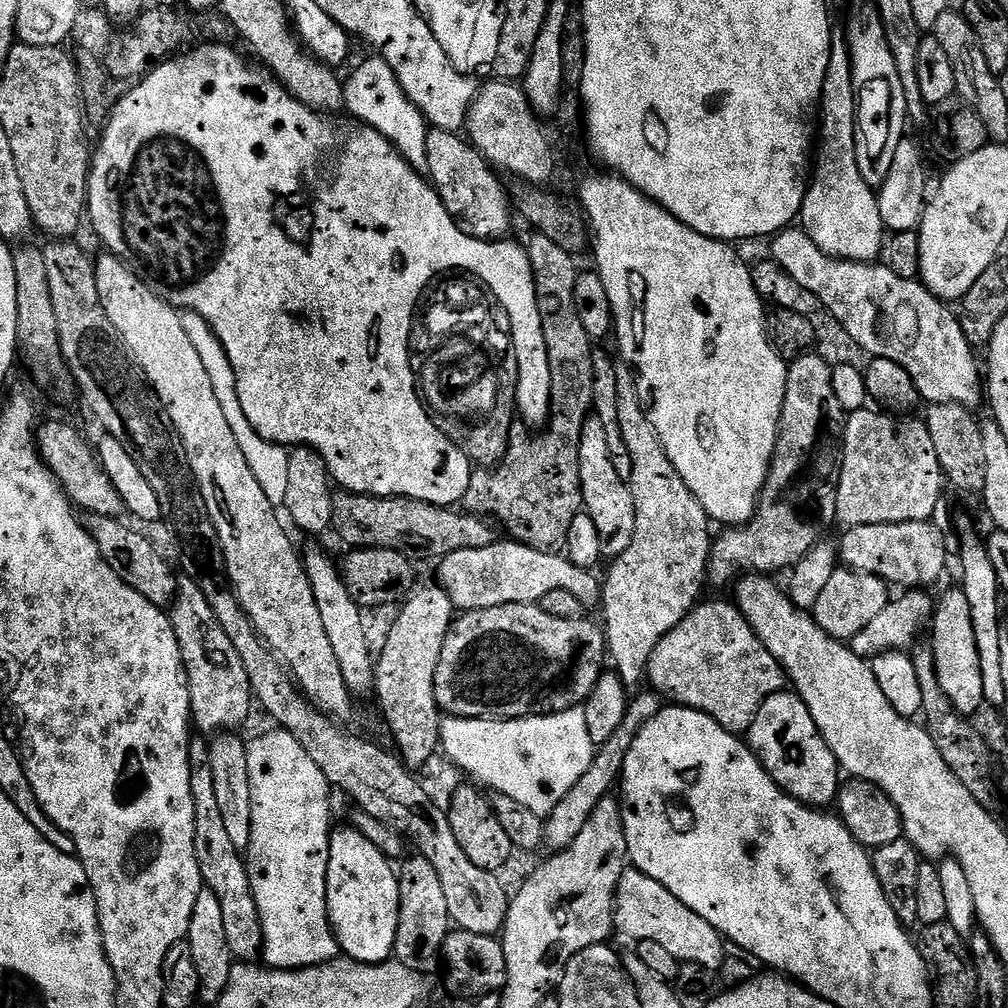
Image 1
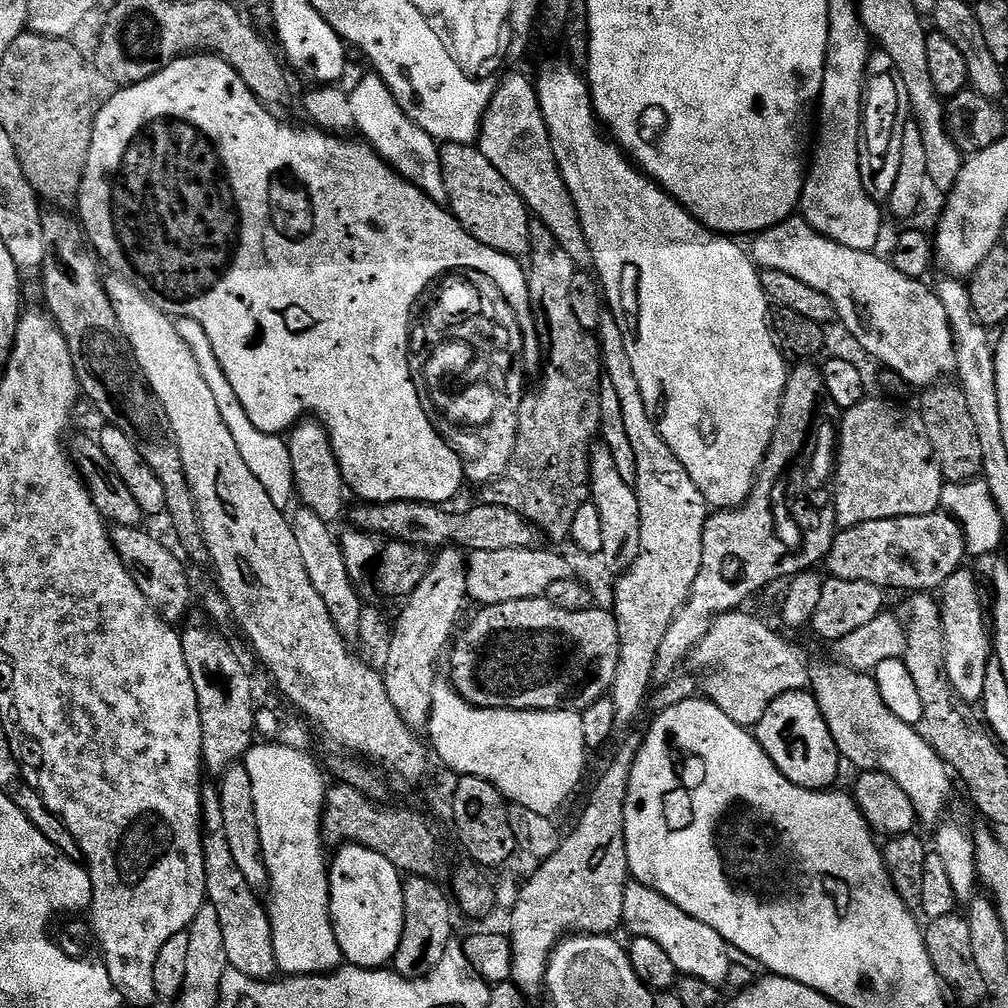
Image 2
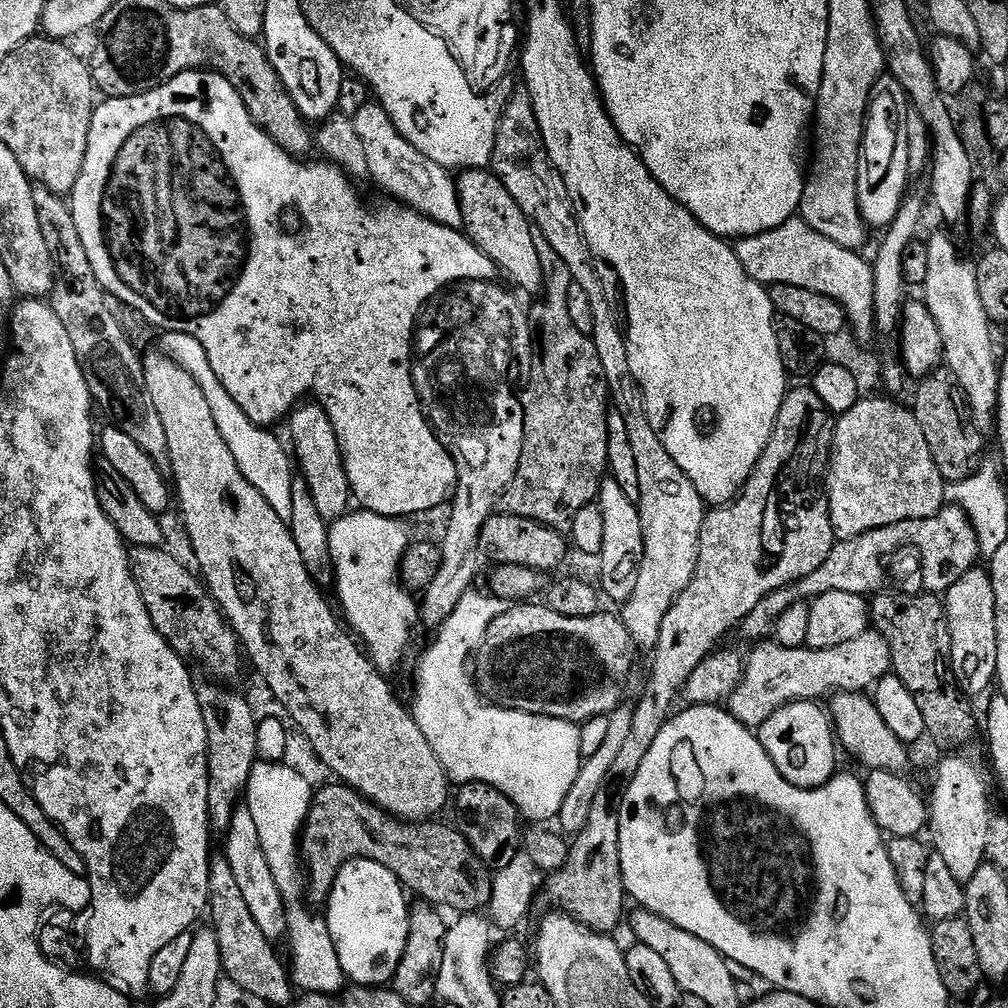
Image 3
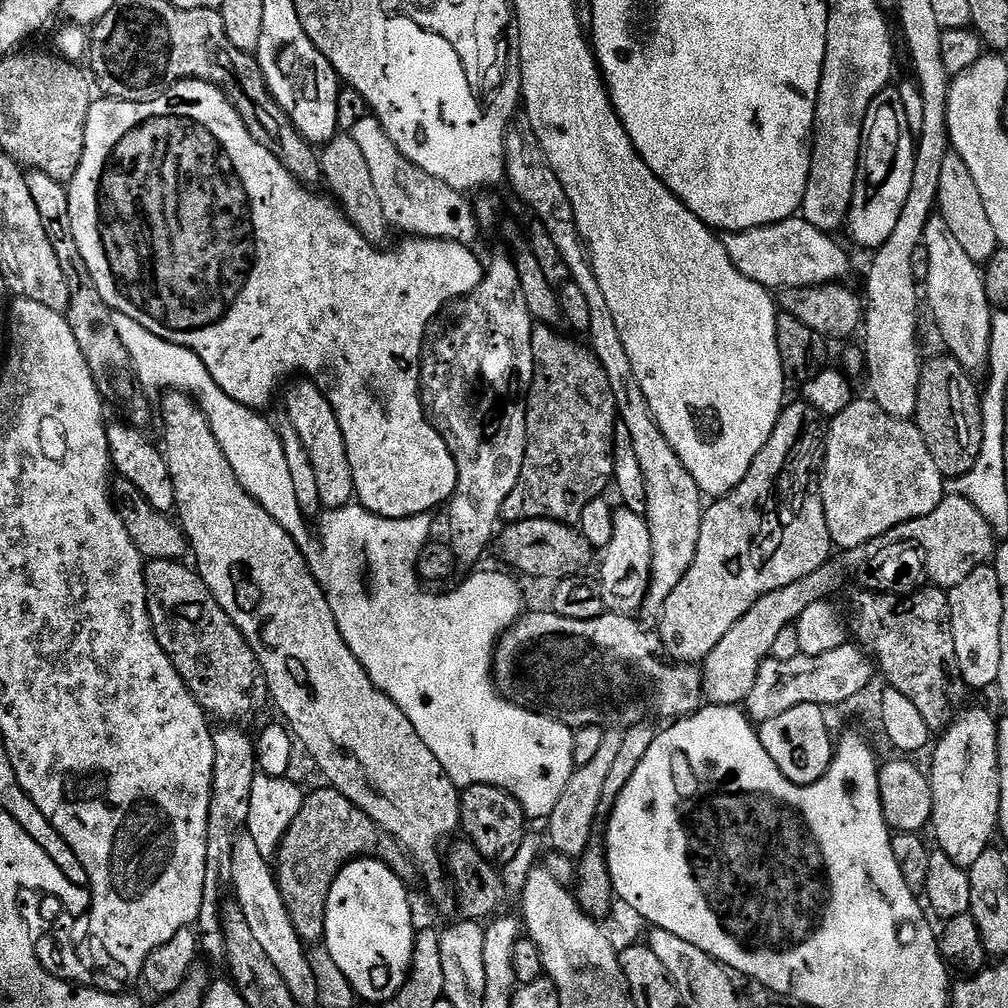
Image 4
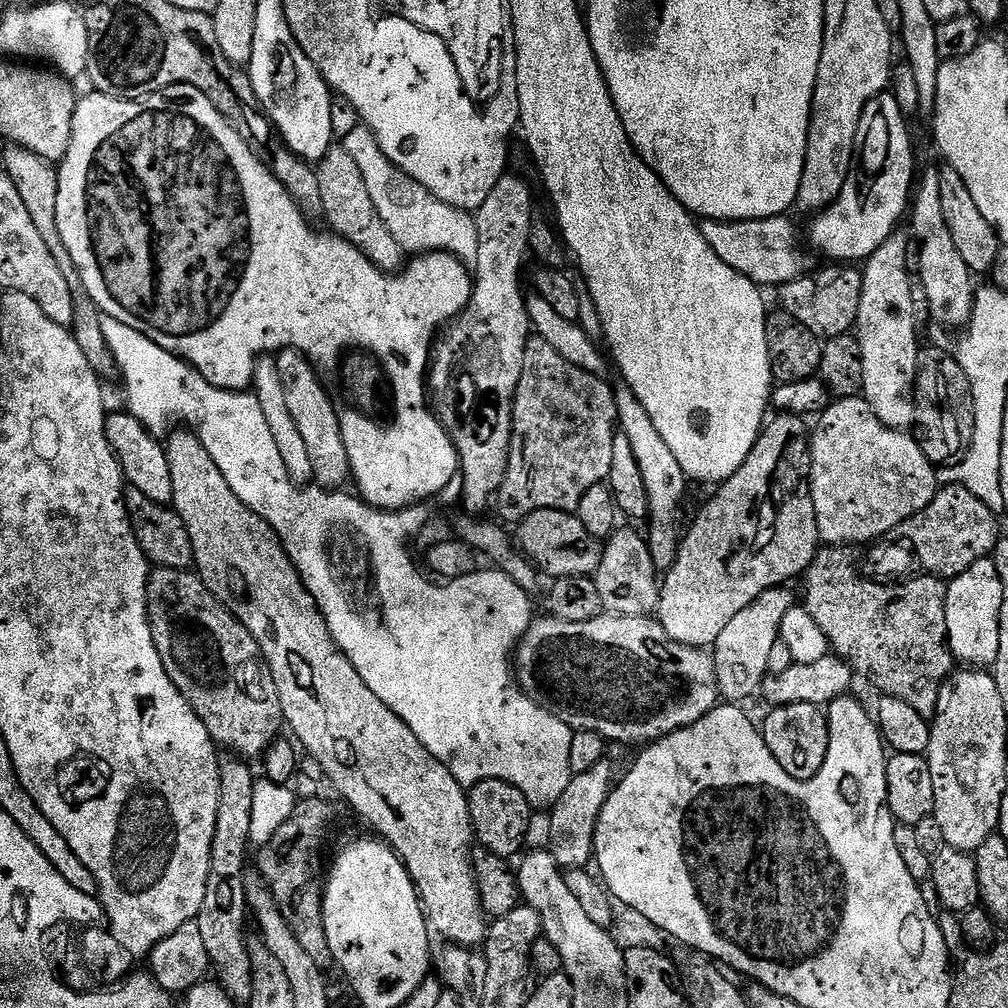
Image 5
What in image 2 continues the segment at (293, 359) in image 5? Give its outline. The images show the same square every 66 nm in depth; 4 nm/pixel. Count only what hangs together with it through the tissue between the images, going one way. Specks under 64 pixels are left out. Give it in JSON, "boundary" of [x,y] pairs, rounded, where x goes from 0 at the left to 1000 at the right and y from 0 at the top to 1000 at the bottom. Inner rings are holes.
{"boundary":[[[310,415],[303,416],[290,426],[284,439],[290,455],[292,488],[297,499],[301,503],[307,504],[315,514],[331,518],[336,514],[337,507],[341,504],[343,481],[321,422]]]}

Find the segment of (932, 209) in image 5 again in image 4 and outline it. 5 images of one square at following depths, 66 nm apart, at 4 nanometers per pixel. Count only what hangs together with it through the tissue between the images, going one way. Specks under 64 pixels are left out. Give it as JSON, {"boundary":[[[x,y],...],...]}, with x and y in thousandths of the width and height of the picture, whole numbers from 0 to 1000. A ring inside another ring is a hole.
{"boundary":[[[922,214],[917,225],[917,237],[915,239],[915,254],[921,257],[921,306],[925,309],[925,317],[937,336],[939,352],[948,356],[961,371],[973,368],[978,357],[978,342],[982,332],[982,303],[976,287],[976,271],[973,263],[967,262],[963,256],[954,249],[954,244],[946,240],[938,220],[932,214]]]}

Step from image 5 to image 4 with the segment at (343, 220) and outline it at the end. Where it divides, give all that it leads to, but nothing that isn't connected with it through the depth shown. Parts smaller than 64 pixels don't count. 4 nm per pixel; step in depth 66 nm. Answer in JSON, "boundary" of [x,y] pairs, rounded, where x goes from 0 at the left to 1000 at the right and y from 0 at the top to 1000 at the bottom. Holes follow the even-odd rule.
{"boundary":[[[343,131],[334,132],[330,138],[320,144],[316,157],[320,182],[322,185],[324,183],[326,187],[324,189],[337,203],[341,214],[365,240],[374,244],[382,243],[379,241],[382,240],[385,230],[387,231],[387,223],[380,211],[379,200],[372,191],[371,181],[368,180],[363,157],[360,156],[359,149],[350,140],[349,135]]]}

